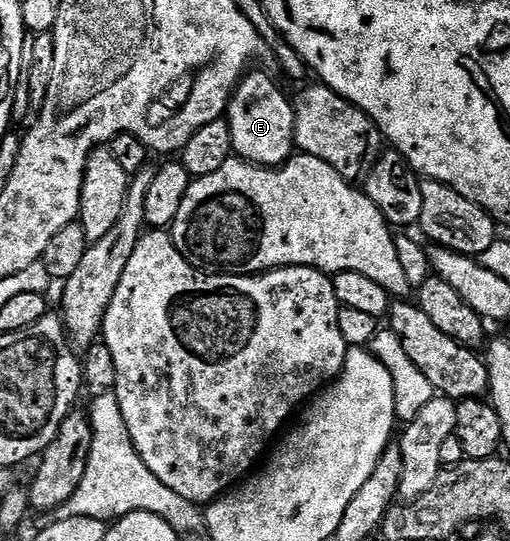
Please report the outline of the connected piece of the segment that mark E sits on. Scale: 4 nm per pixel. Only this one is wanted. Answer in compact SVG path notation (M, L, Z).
M266 74L245 75L230 95L228 121L232 128L234 154L255 166L285 166L296 153L294 144L294 103Z

